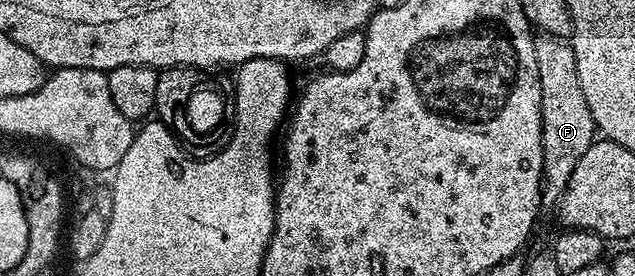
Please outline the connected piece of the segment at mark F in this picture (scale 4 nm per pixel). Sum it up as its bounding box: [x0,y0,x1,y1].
[534,36,598,207]

